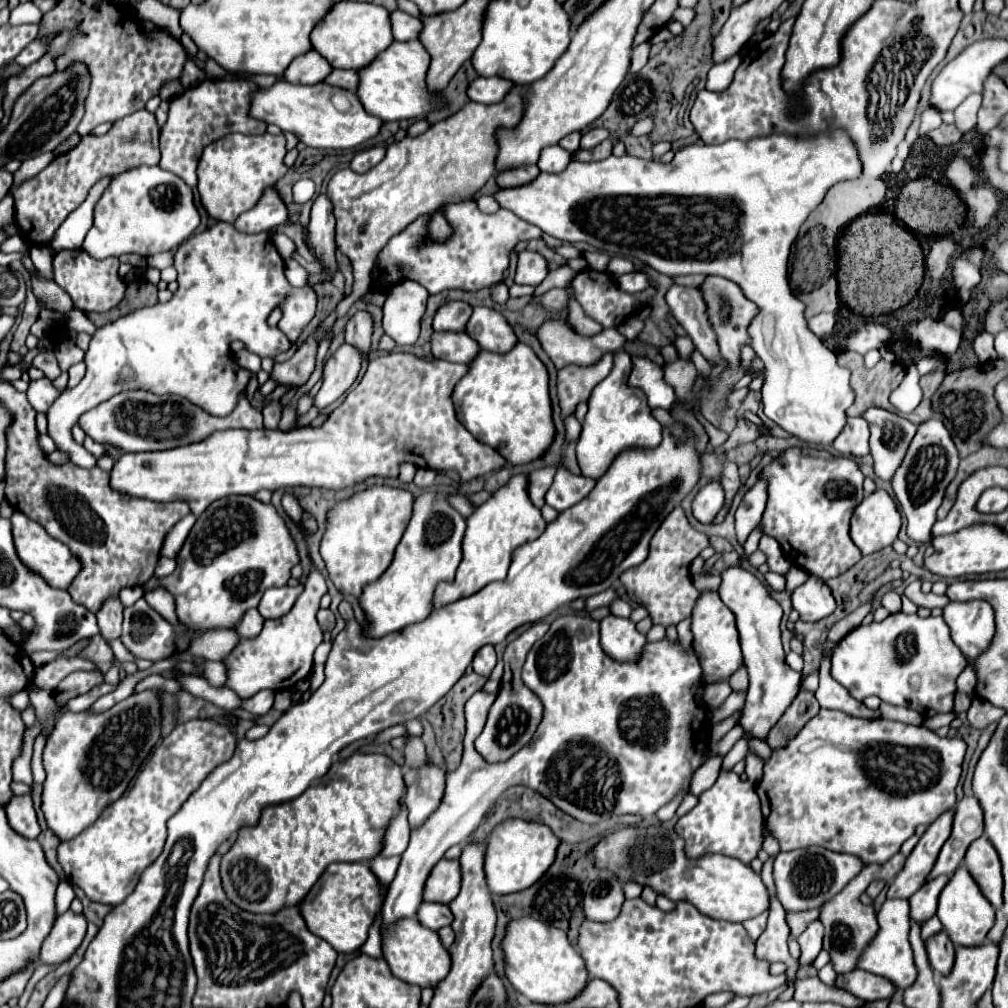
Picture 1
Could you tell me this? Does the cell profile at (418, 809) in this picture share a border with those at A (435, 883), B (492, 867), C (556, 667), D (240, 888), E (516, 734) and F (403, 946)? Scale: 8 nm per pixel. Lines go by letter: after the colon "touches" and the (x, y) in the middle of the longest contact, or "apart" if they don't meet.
A: apart
B: apart
C: touches (437, 808)
D: touches (405, 787)
E: apart
F: apart

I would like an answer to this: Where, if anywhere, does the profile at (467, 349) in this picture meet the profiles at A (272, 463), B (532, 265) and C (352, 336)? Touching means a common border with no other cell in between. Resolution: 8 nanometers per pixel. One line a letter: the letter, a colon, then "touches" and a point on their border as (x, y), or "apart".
A: touches (452, 361)
B: apart
C: apart

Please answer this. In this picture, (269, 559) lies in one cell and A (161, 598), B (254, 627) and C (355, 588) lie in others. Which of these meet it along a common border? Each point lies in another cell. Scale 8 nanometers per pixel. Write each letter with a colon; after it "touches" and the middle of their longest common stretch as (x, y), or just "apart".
A: touches (173, 597)
B: touches (243, 615)
C: apart

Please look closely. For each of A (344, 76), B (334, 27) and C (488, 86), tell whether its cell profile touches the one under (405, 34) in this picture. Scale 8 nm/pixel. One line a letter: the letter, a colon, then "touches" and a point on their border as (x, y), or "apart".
A: apart
B: touches (391, 27)
C: apart

